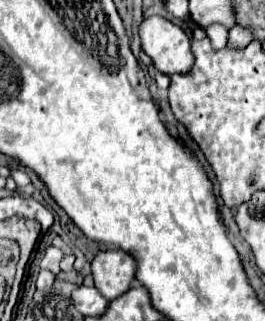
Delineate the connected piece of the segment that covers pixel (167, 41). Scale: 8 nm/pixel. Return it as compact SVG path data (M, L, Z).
M148 16L140 24L142 50L162 74L186 74L192 66L188 34L162 16Z

